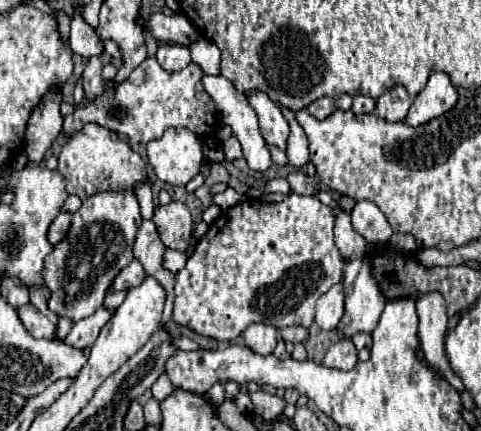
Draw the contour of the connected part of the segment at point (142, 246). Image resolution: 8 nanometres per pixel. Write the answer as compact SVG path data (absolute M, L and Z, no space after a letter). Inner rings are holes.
M143 220L141 228L137 232L133 252L135 252L135 258L143 264L145 272L149 276L157 278L163 284L163 288L167 290L165 310L163 310L163 318L161 318L161 328L165 328L167 322L171 320L171 312L173 312L173 280L175 280L175 276L161 268L161 256L165 252L165 246L159 240L157 228L155 228L155 224L151 220Z

